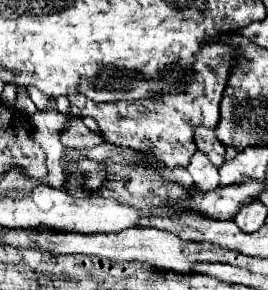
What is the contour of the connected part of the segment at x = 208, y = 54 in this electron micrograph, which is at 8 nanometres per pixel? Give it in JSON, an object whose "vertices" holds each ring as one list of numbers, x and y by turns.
{"vertices":[[211,40,199,54,197,54,197,66,193,76,187,78,187,82,173,82,169,80,163,88,161,98,157,100,135,100,135,102,91,102,83,94,69,96,71,102,71,114,85,118,91,116,97,120,101,128,103,140,111,144,129,146,135,150,153,150,163,164,169,168,187,168,191,162,191,156,197,152,193,142,193,130,197,126,213,128,215,122,219,122,219,102,223,96,223,90,227,86,227,80,231,76,231,70,237,66,237,54,221,40]]}

